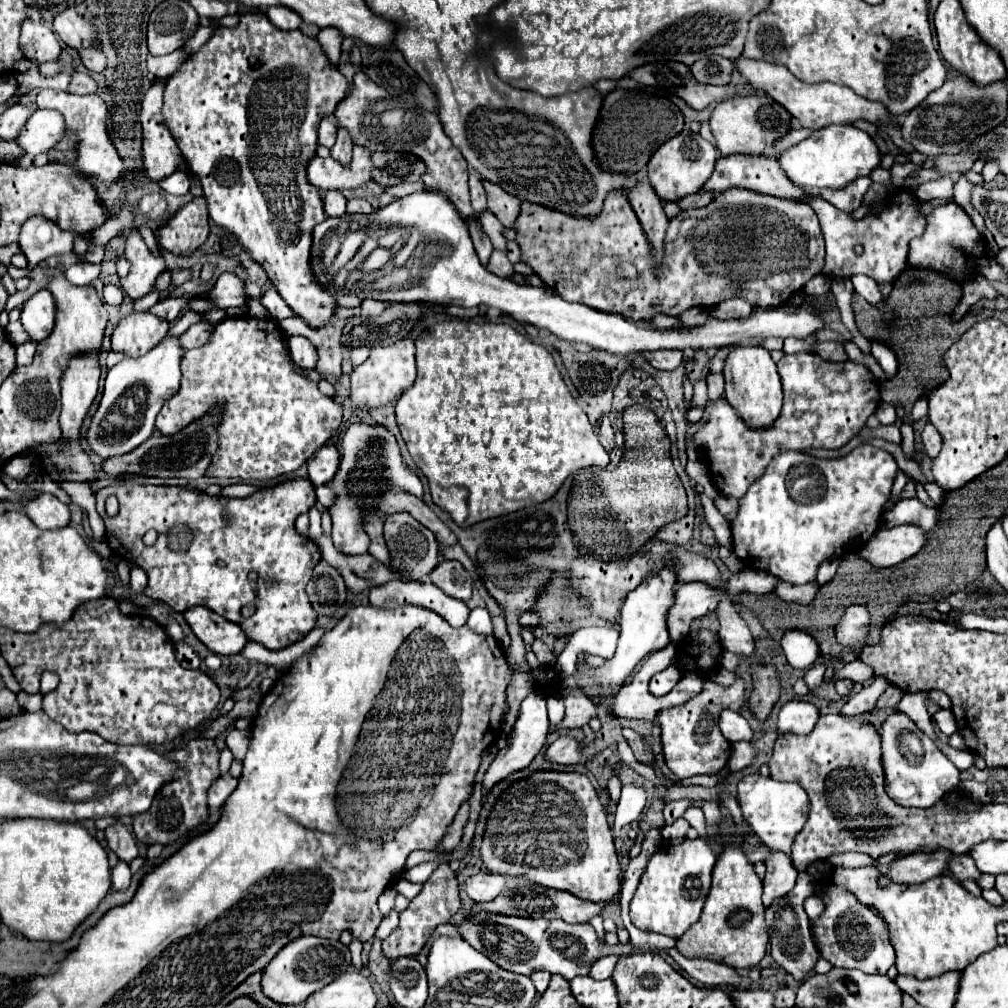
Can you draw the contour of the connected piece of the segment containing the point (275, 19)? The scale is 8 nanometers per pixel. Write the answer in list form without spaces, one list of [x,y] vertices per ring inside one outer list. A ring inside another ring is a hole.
[[[268,8],[266,16],[280,30],[296,30],[302,24],[302,20],[298,20],[298,16],[294,16],[288,8]]]

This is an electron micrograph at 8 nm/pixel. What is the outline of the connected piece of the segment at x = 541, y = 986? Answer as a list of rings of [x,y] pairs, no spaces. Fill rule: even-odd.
[[[540,970],[540,972],[534,972],[530,978],[532,978],[532,982],[534,982],[534,986],[536,986],[538,994],[544,994],[544,992],[546,992],[546,988],[548,988],[550,972],[544,972],[544,970]]]

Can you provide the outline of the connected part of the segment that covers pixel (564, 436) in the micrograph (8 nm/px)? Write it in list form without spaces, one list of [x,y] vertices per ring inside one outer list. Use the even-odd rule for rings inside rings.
[[[472,320],[438,322],[430,328],[426,328],[422,332],[422,336],[416,340],[416,364],[418,364],[416,382],[414,382],[412,388],[408,388],[402,394],[402,398],[396,404],[398,428],[402,432],[402,438],[408,446],[408,452],[410,452],[412,460],[422,470],[422,474],[428,478],[434,504],[440,506],[442,510],[446,510],[458,526],[470,526],[470,524],[476,524],[478,520],[488,520],[488,518],[494,518],[494,516],[516,512],[516,510],[524,508],[524,506],[530,506],[530,504],[544,502],[544,500],[552,498],[556,494],[556,490],[562,486],[562,482],[570,474],[574,474],[576,470],[586,468],[586,466],[598,466],[598,468],[608,466],[608,462],[610,462],[608,452],[598,442],[598,438],[594,434],[594,428],[588,422],[588,416],[576,404],[570,390],[566,388],[550,352],[546,348],[530,342],[526,336],[516,332],[512,326],[492,324],[492,322],[478,324],[478,322],[472,322]]]

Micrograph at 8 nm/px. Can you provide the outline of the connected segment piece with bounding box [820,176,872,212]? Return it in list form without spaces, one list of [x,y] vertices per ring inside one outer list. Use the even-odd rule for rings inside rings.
[[[862,176],[862,178],[854,180],[852,184],[848,184],[846,188],[838,190],[838,192],[826,190],[826,192],[822,192],[820,196],[822,196],[824,200],[828,200],[832,206],[838,206],[840,210],[852,212],[852,210],[856,210],[856,208],[860,206],[862,196],[866,194],[866,190],[868,190],[870,186],[872,186],[872,180],[870,180],[868,176]]]

